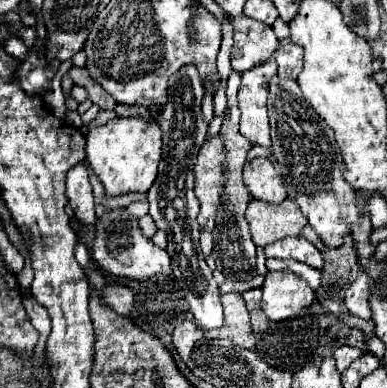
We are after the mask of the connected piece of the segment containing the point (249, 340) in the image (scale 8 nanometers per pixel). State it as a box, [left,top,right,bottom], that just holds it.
[205,293,255,349]

